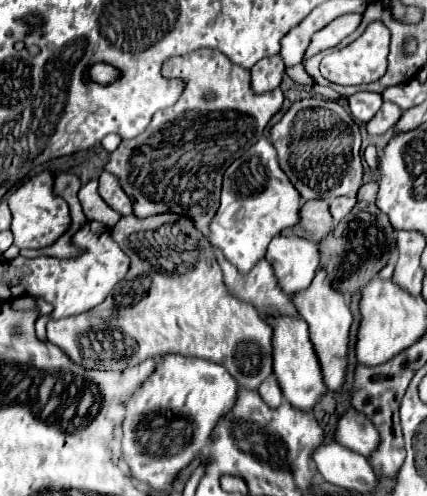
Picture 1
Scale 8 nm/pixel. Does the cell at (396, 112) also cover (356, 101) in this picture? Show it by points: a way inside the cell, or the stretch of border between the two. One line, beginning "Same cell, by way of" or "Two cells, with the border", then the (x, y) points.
Two cells, with the border (367, 123), (371, 122), (371, 119), (375, 118), (375, 115), (379, 112), (379, 109), (381, 109), (382, 104), (384, 102)

